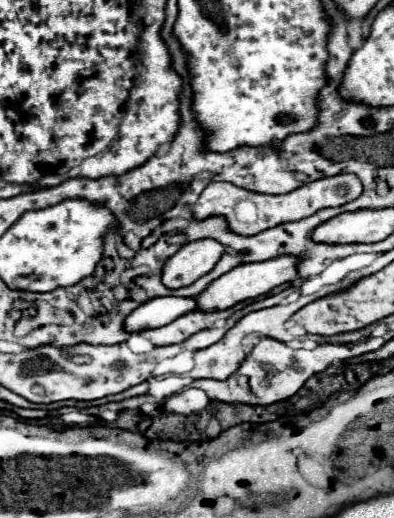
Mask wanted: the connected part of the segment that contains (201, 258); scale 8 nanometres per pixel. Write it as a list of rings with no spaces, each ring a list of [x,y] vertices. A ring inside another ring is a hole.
[[[197,240],[183,244],[177,254],[173,254],[161,272],[161,282],[175,290],[193,284],[197,278],[207,274],[223,254],[223,246],[215,240]]]

